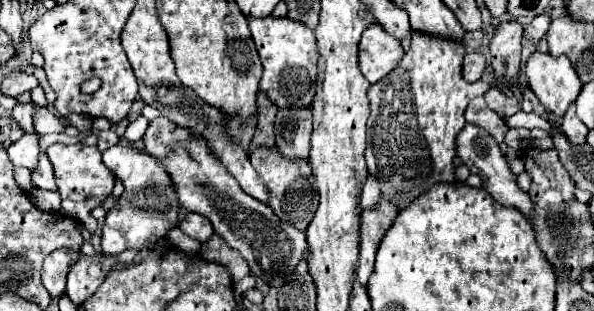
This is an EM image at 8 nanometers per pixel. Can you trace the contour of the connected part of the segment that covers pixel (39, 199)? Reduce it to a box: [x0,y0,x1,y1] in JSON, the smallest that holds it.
[30,189,61,212]

